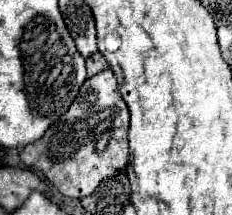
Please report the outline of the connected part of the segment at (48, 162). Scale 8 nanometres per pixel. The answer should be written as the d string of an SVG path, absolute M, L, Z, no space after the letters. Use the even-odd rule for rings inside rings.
M110 70L86 78L68 112L46 130L44 138L28 144L20 152L20 160L42 172L64 196L82 198L92 194L104 178L126 170L128 154L128 122L126 102L118 92L116 78Z

